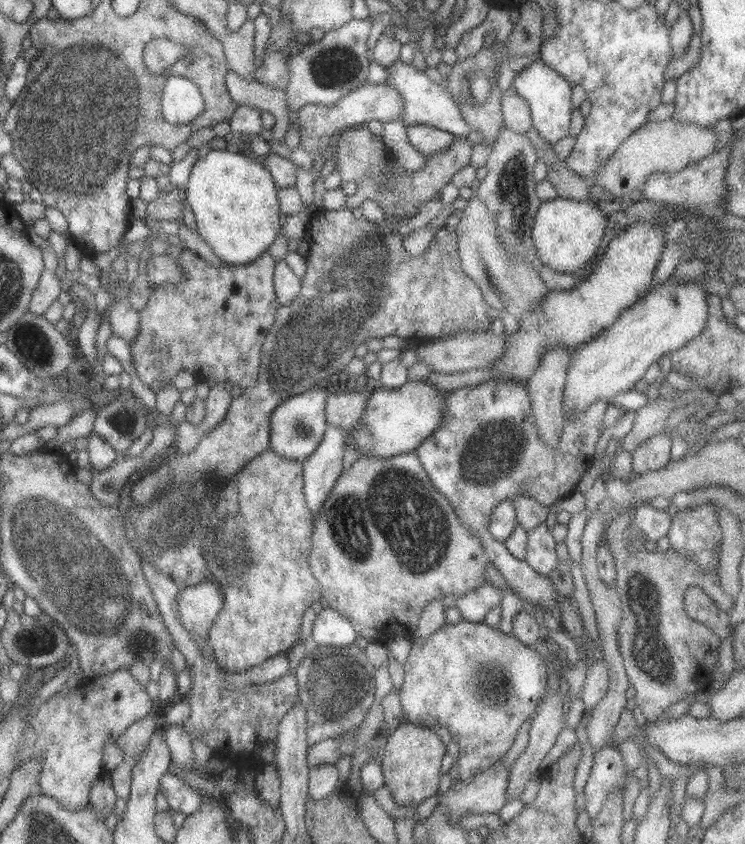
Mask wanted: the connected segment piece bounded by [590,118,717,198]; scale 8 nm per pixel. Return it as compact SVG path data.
M671 118L656 122L649 121L629 134L617 146L611 158L607 158L605 164L601 164L595 170L590 182L600 186L613 197L623 198L630 192L637 195L645 177L651 173L675 173L695 161L700 161L717 150L716 141L717 134L711 129L706 130L696 125L677 123Z

